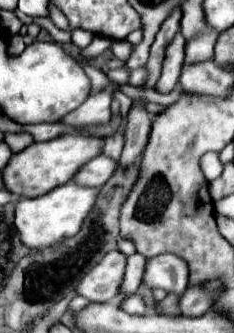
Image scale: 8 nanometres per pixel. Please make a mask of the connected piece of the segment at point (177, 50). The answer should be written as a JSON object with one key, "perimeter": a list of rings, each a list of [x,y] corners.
{"perimeter":[[[176,33],[172,43],[166,47],[166,57],[162,63],[162,75],[156,83],[156,91],[170,93],[178,85],[182,61],[184,61],[184,37],[180,33]]]}

